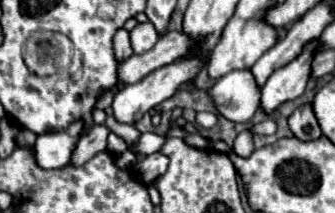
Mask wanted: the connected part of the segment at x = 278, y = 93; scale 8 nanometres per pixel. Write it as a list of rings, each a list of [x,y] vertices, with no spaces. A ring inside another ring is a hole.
[[[309,41],[303,51],[289,61],[287,65],[273,71],[273,75],[267,79],[265,87],[261,89],[261,109],[271,113],[279,109],[285,101],[297,99],[303,95],[305,85],[311,77],[311,63],[319,49],[319,41]]]

